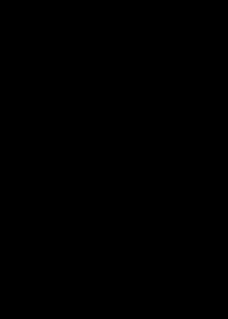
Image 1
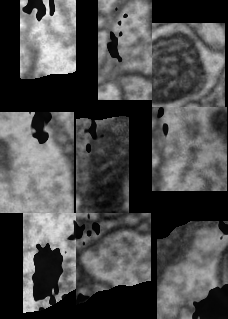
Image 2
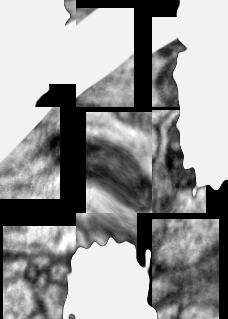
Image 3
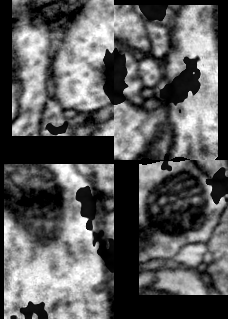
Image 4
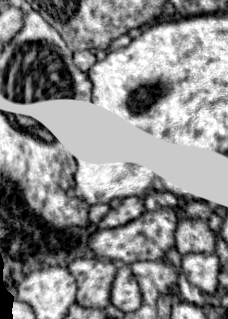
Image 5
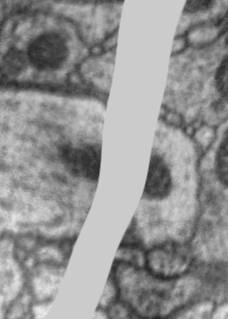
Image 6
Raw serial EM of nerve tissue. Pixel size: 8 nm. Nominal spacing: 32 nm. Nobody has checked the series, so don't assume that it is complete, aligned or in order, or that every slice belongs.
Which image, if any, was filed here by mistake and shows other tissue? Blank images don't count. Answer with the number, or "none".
none

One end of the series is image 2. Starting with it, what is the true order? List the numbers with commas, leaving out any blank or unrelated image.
2, 5, 6, 3, 4

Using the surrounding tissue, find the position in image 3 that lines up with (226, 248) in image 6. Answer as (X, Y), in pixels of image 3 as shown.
(190, 250)

